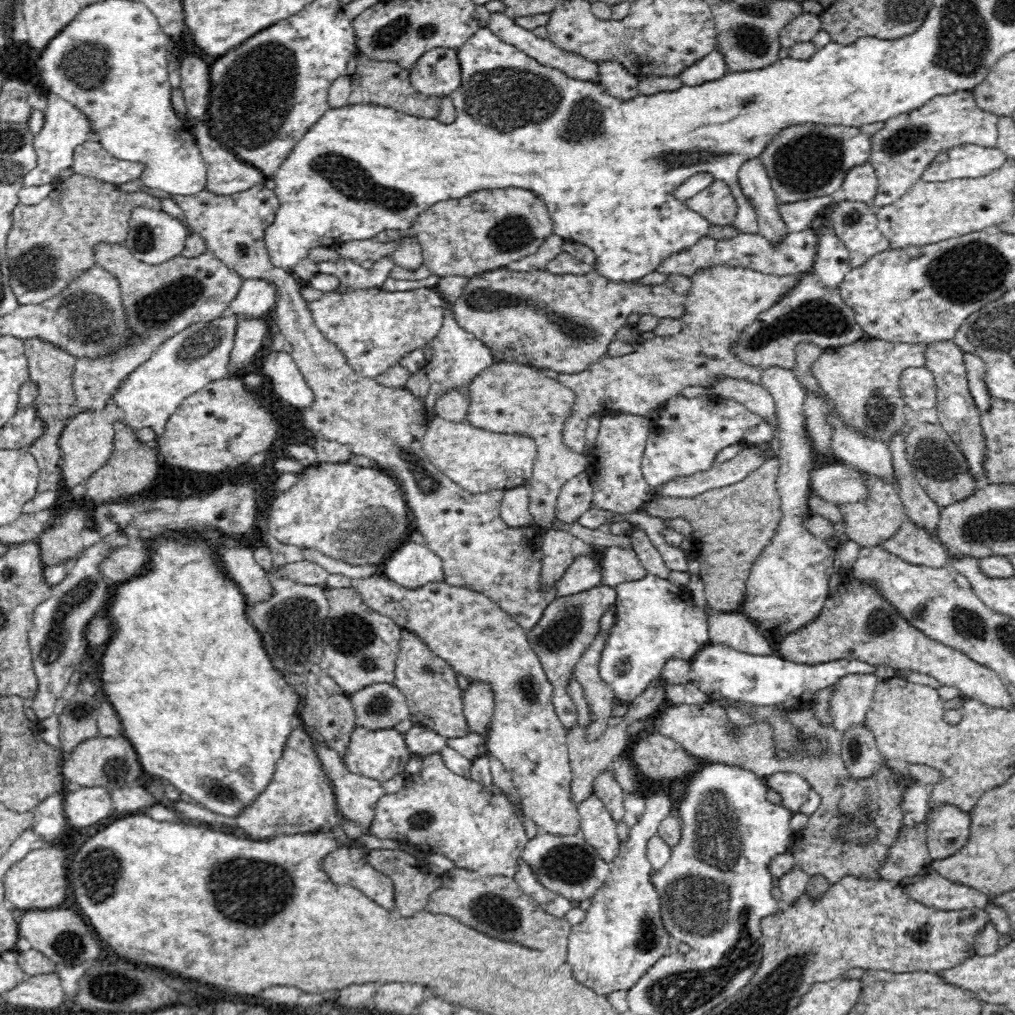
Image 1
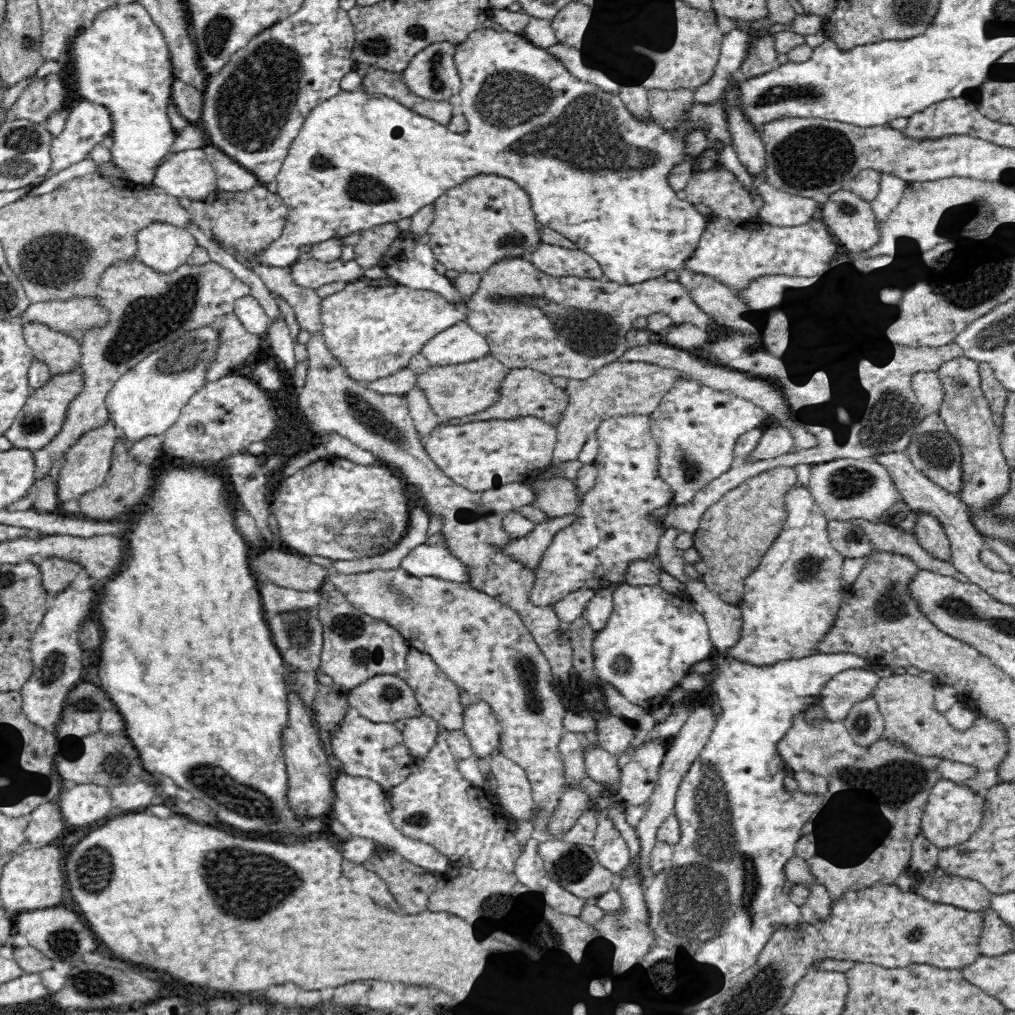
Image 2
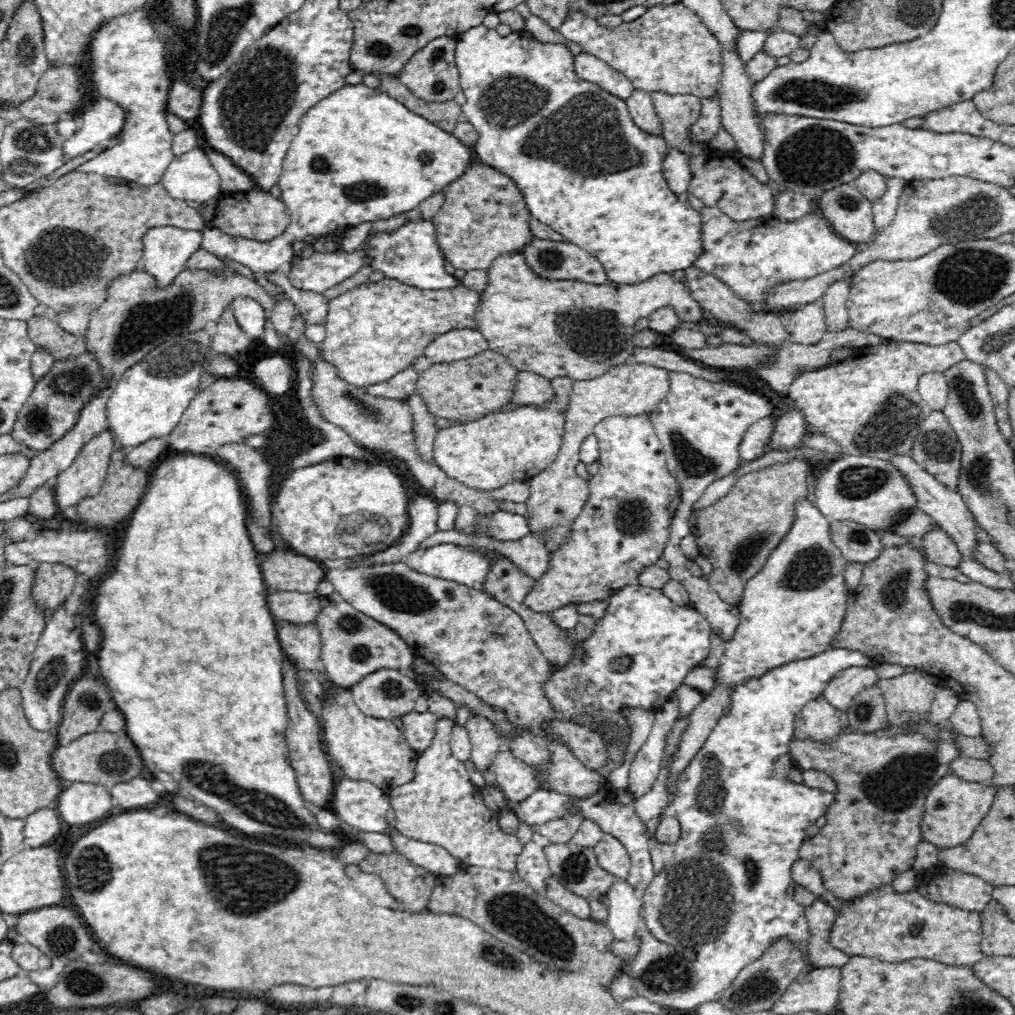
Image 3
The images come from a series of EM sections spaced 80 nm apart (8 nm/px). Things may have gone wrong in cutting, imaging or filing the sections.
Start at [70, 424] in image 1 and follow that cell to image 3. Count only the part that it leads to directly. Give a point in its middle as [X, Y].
[85, 477]

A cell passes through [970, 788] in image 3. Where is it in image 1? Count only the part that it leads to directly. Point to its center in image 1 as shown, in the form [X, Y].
[949, 826]

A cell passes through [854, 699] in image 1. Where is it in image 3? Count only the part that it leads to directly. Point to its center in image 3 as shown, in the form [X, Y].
[847, 685]

